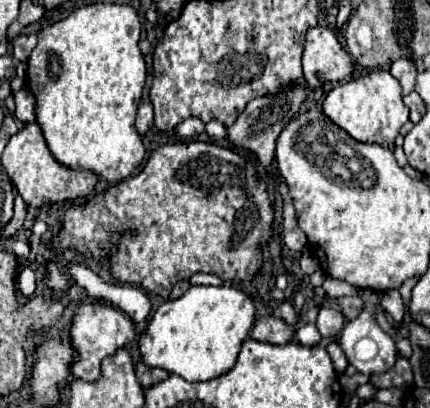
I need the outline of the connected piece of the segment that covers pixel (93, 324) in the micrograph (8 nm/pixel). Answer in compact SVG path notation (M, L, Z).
M85 303L77 309L69 333L79 353L79 359L73 363L73 375L87 383L97 383L101 379L101 361L115 355L115 351L127 347L137 337L137 327L121 309L105 303Z

